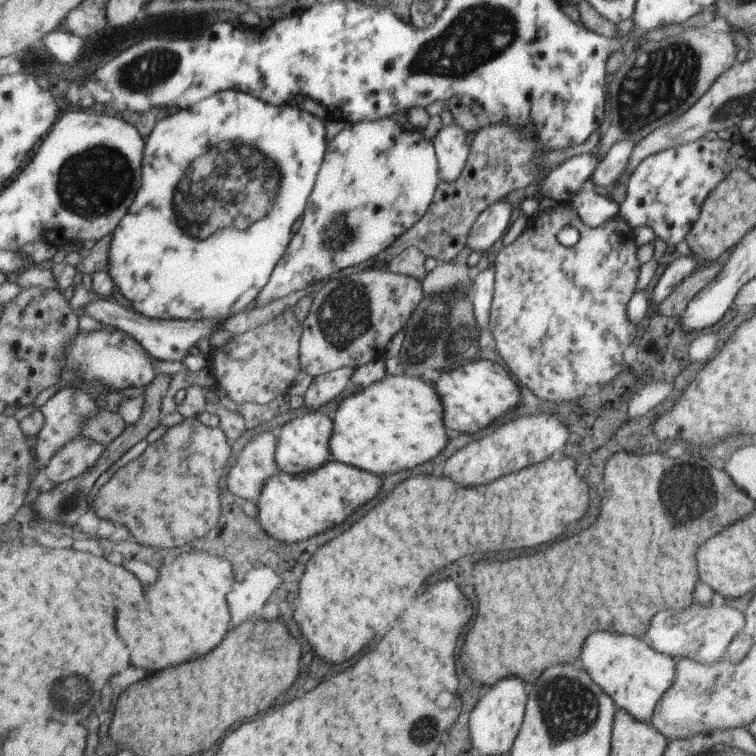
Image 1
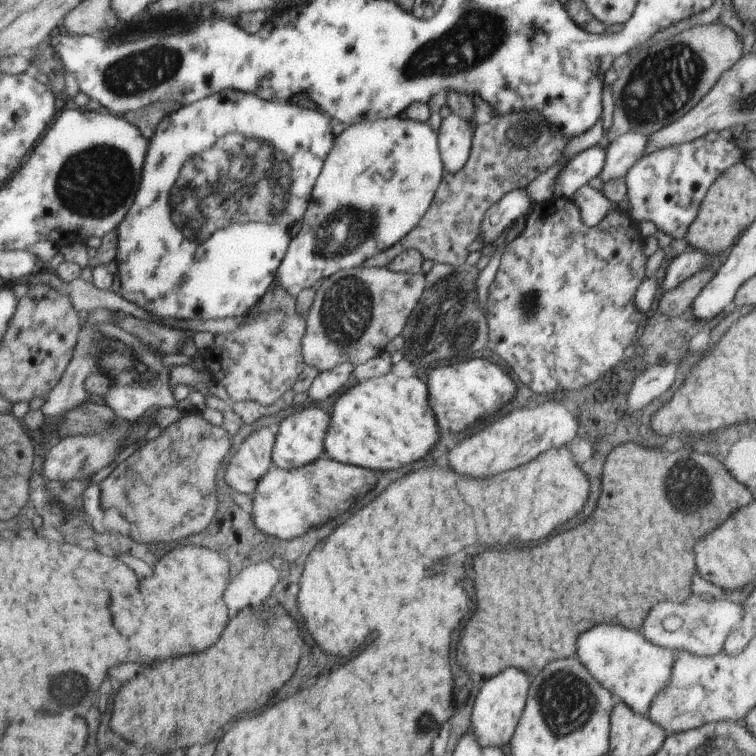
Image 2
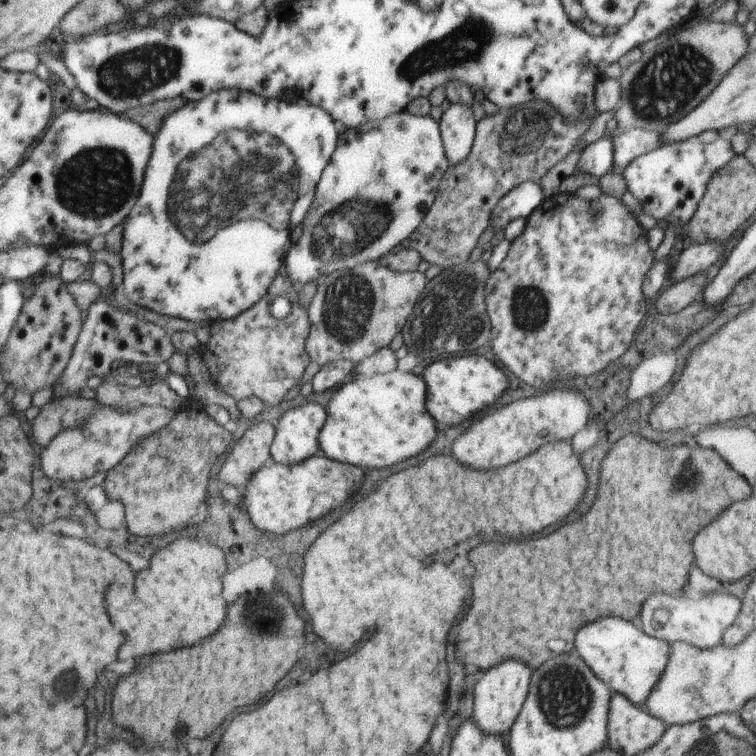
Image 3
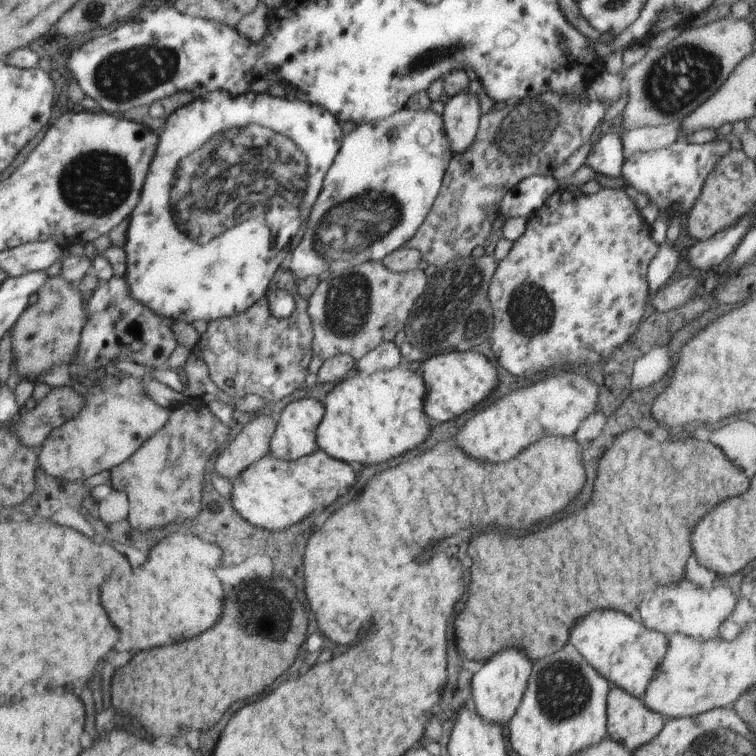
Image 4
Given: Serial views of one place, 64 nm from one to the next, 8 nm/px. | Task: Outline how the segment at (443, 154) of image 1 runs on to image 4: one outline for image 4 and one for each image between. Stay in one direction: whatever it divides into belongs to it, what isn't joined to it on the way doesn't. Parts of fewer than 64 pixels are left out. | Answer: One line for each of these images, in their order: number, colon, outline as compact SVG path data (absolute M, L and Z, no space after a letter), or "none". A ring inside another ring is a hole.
2: M457 114L447 116L441 126L439 126L439 154L443 160L443 170L449 174L457 174L461 172L465 166L467 156L471 156L471 148L469 142L471 140L471 128L469 122Z
3: M459 104L459 106L449 106L449 110L441 116L439 120L441 126L441 138L443 138L443 148L447 162L453 166L459 166L469 154L473 130L475 130L475 120L471 116L471 106Z
4: M469 88L467 94L453 96L445 104L441 116L445 122L445 132L451 144L451 152L455 156L463 156L467 152L467 146L473 142L473 136L477 136L475 134L477 120L481 120L475 92Z

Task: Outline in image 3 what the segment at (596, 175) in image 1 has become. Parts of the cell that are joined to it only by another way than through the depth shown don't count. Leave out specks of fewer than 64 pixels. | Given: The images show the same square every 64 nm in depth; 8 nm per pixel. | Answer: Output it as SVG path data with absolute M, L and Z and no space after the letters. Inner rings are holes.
M631 130L625 134L613 134L613 174L621 174L635 158L655 150L661 140L659 140L659 132L653 130Z

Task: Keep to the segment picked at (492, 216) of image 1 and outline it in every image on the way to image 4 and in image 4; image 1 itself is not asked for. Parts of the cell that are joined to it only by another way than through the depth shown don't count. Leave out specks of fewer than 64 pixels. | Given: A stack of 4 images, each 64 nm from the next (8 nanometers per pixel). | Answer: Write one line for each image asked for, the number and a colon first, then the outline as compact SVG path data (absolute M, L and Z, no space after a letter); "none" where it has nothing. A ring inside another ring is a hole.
2: M517 190L517 192L509 192L505 194L499 204L493 204L487 214L481 218L481 228L479 228L479 238L483 242L483 252L489 250L489 244L495 242L497 236L501 236L501 232L505 228L511 228L513 222L523 216L529 214L531 206L535 202L529 198L529 194L525 190Z
3: M523 182L507 192L495 206L491 216L491 226L495 230L505 228L515 218L529 218L533 210L543 202L543 190L539 182Z
4: M549 172L547 176L531 176L521 180L515 192L507 192L501 196L503 204L499 204L499 218L529 218L535 210L541 208L545 198L549 198L557 190L557 180Z

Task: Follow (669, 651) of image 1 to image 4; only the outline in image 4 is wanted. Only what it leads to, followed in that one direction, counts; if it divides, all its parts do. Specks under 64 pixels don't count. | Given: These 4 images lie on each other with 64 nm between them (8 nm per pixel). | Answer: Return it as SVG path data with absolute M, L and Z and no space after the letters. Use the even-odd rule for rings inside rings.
M679 584L675 588L653 588L647 592L647 596L643 596L643 604L639 604L639 622L647 626L647 630L659 632L665 638L683 634L699 642L707 642L719 638L723 622L731 618L735 608L735 596L727 588L713 586L711 590L703 590Z

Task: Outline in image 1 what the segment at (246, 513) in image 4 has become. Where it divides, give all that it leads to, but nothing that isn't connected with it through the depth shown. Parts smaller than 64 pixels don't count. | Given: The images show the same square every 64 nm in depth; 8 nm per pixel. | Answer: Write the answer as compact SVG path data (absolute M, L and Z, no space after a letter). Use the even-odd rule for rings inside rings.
M333 458L327 460L327 464L321 466L319 470L301 476L277 472L275 478L267 480L257 500L261 530L265 530L271 538L285 544L309 540L311 536L341 524L355 508L375 498L379 486L381 480L377 476L361 472L355 466L335 462Z

